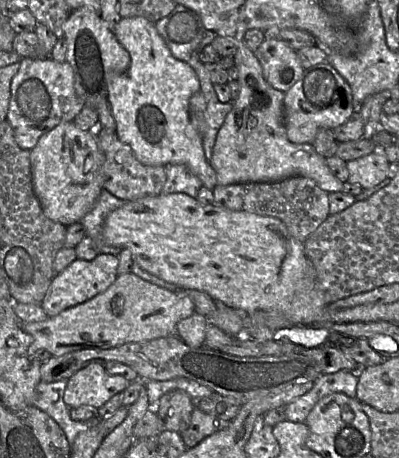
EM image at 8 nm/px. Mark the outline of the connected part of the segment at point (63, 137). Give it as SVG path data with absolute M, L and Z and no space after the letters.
M73 121L64 122L44 134L30 151L33 191L43 214L66 227L80 220L94 207L104 189L105 157L92 130L82 130Z

